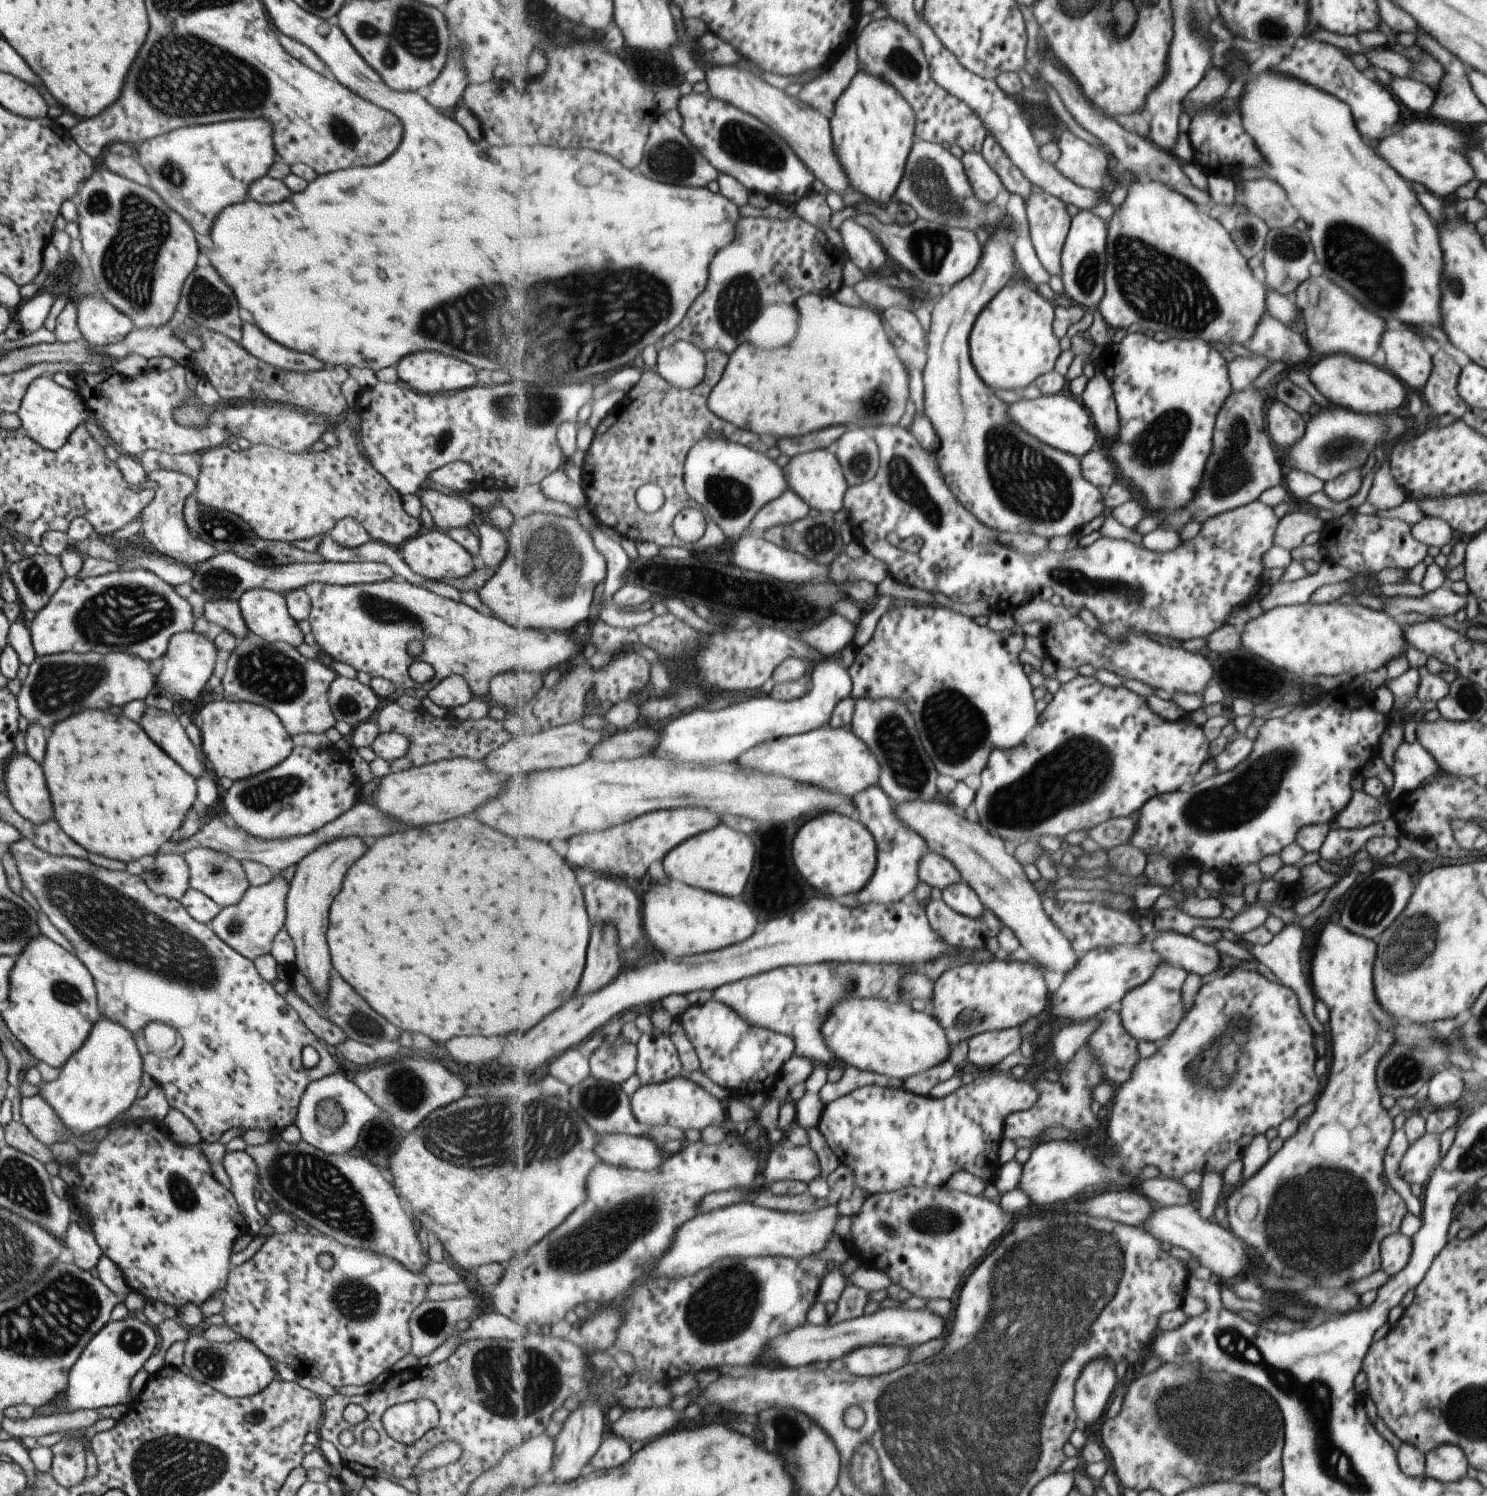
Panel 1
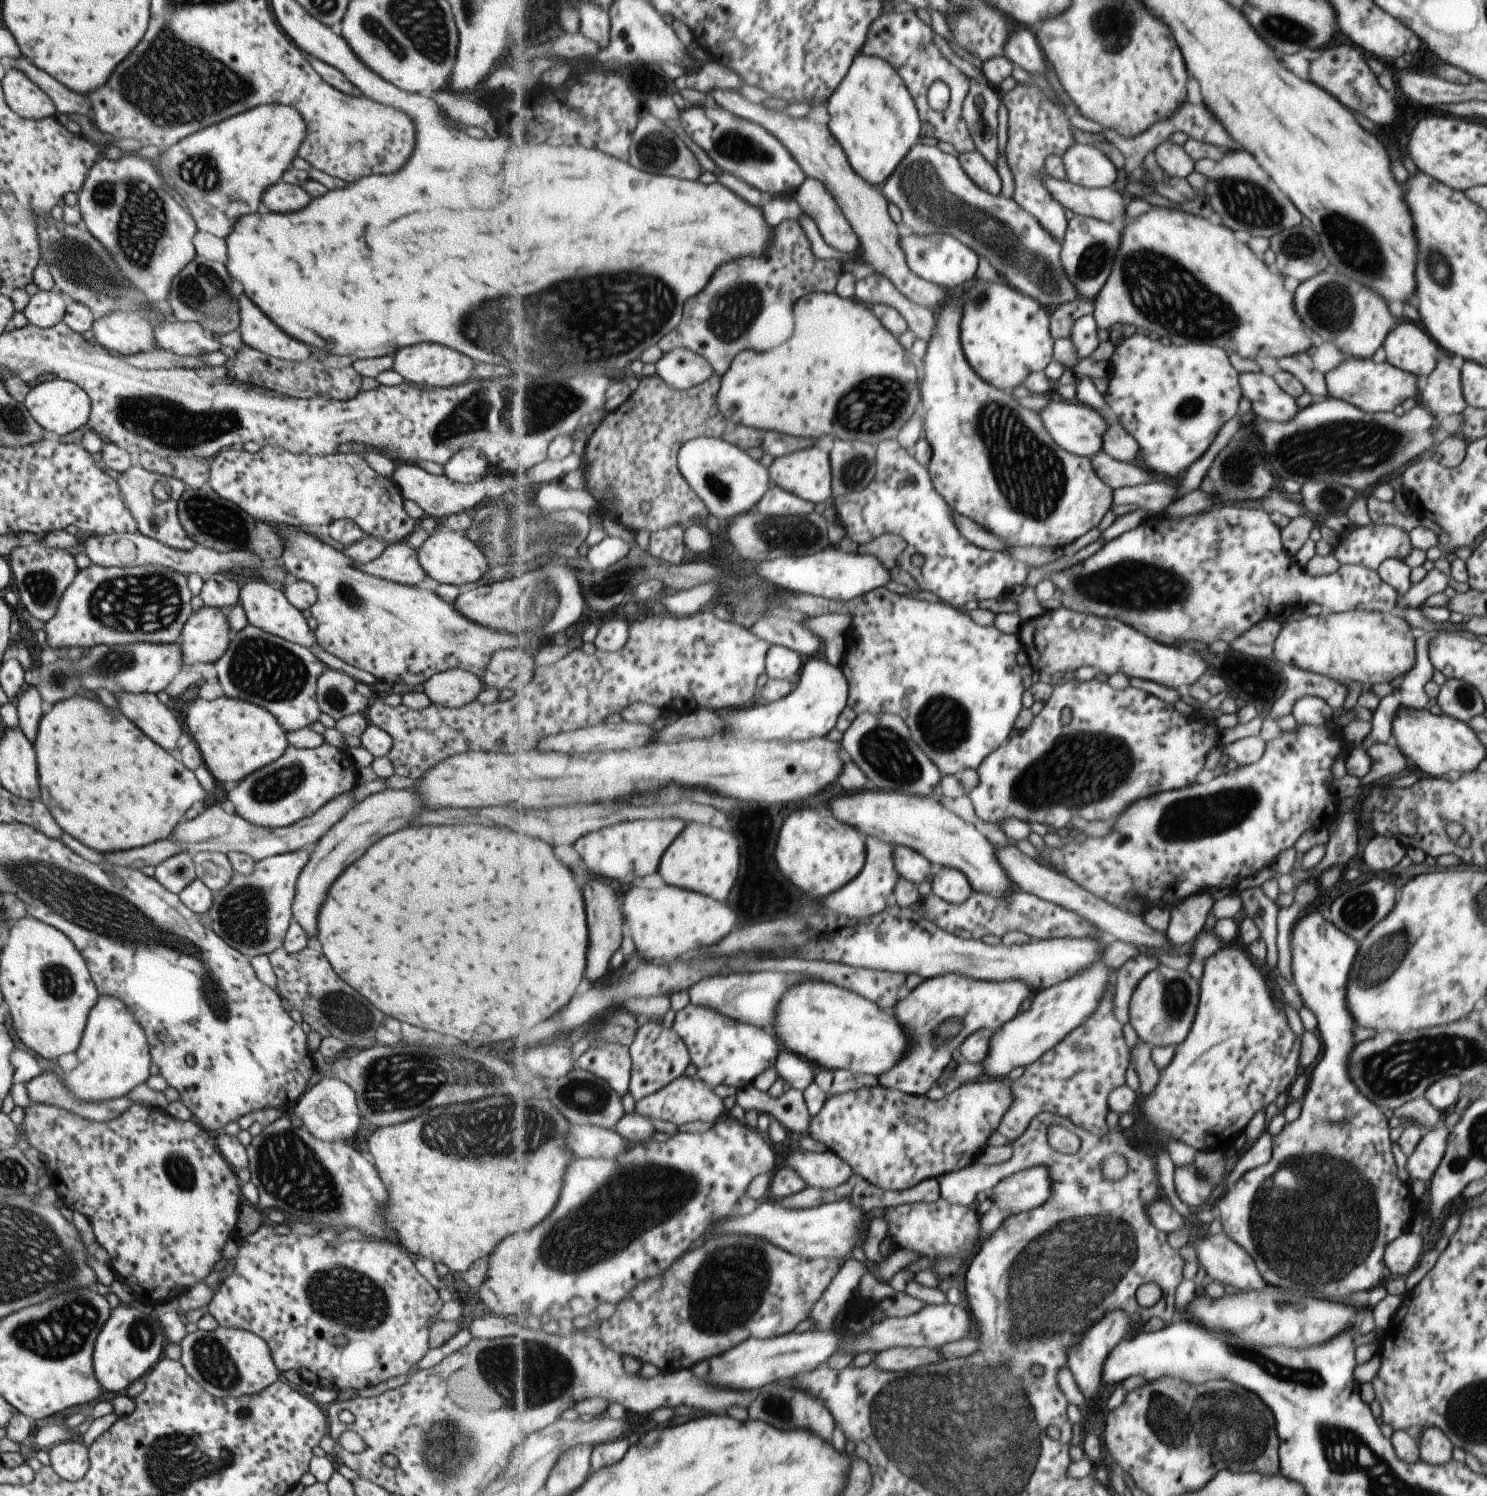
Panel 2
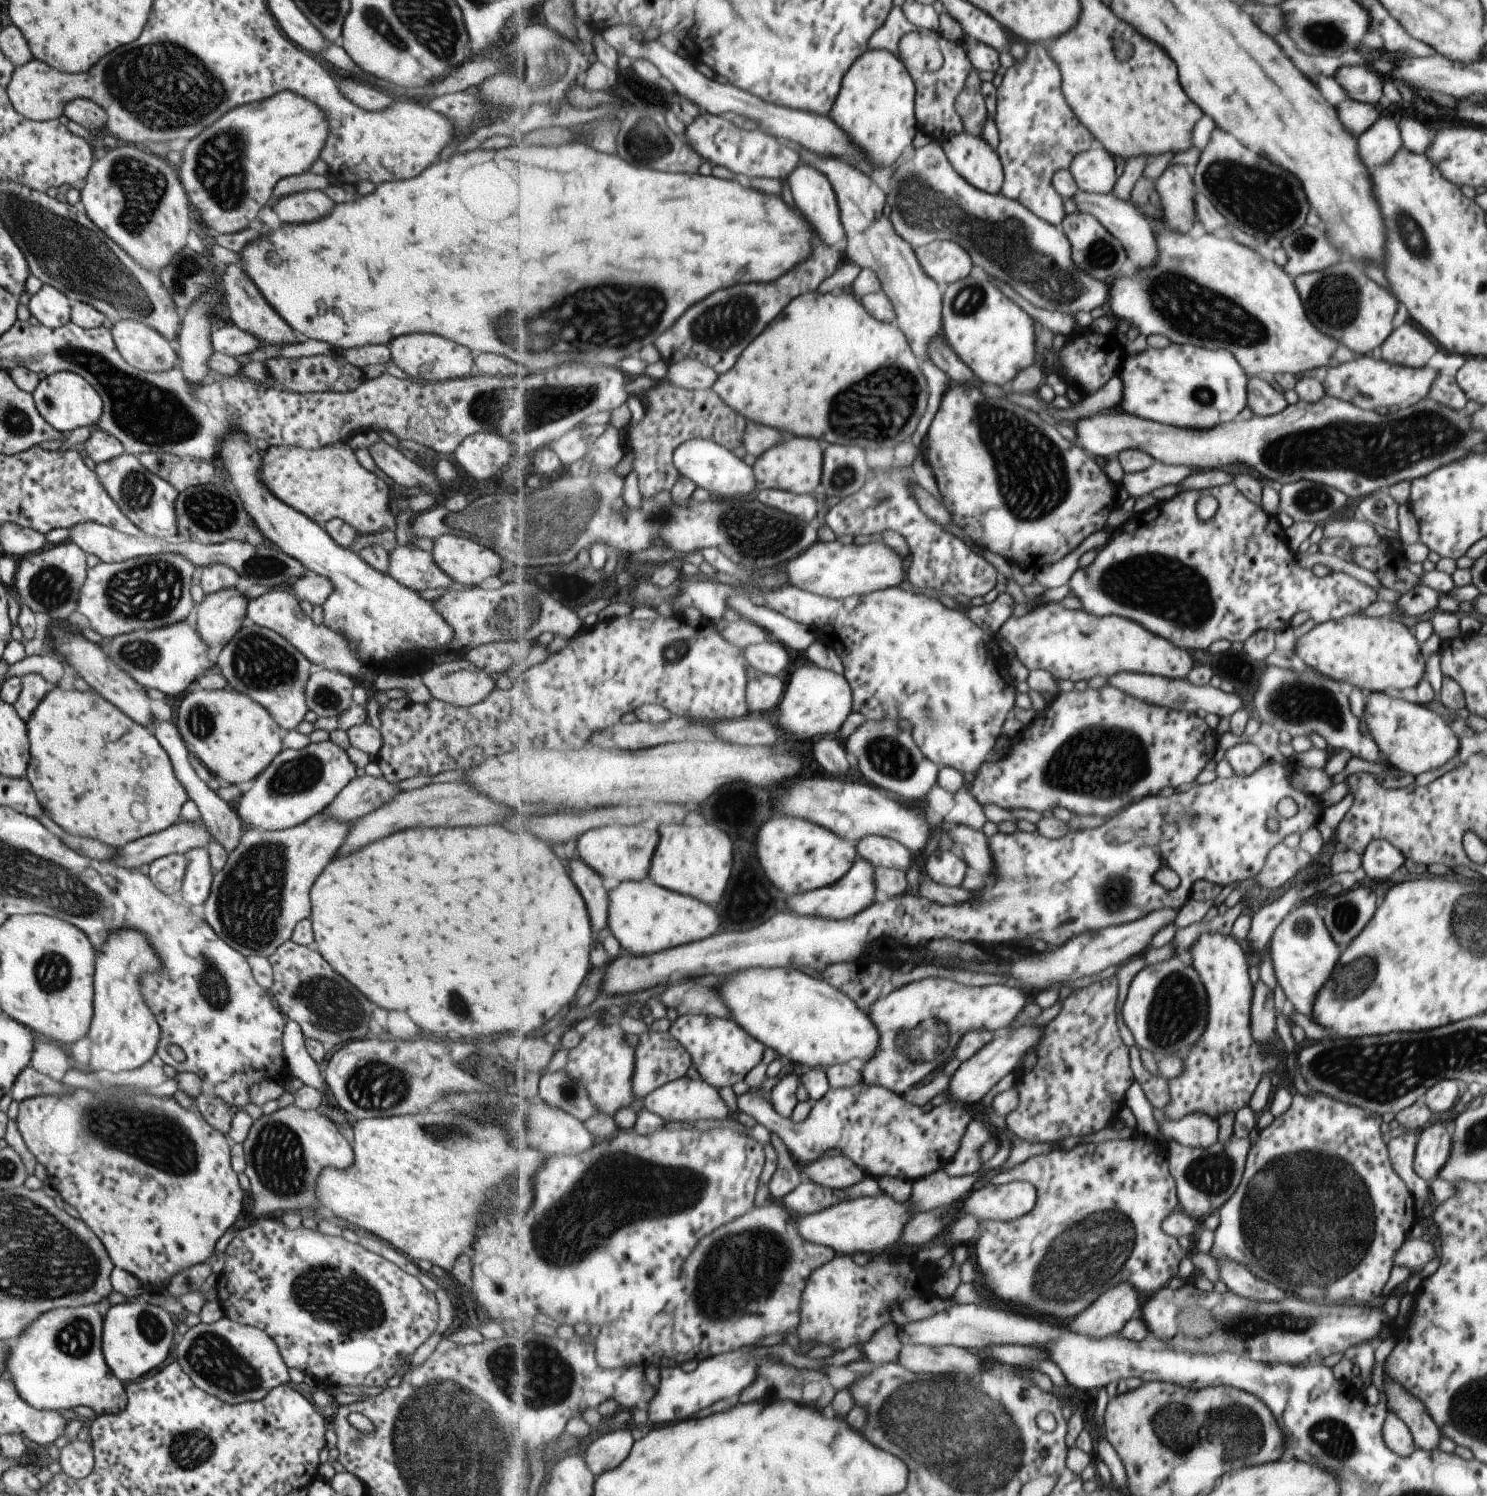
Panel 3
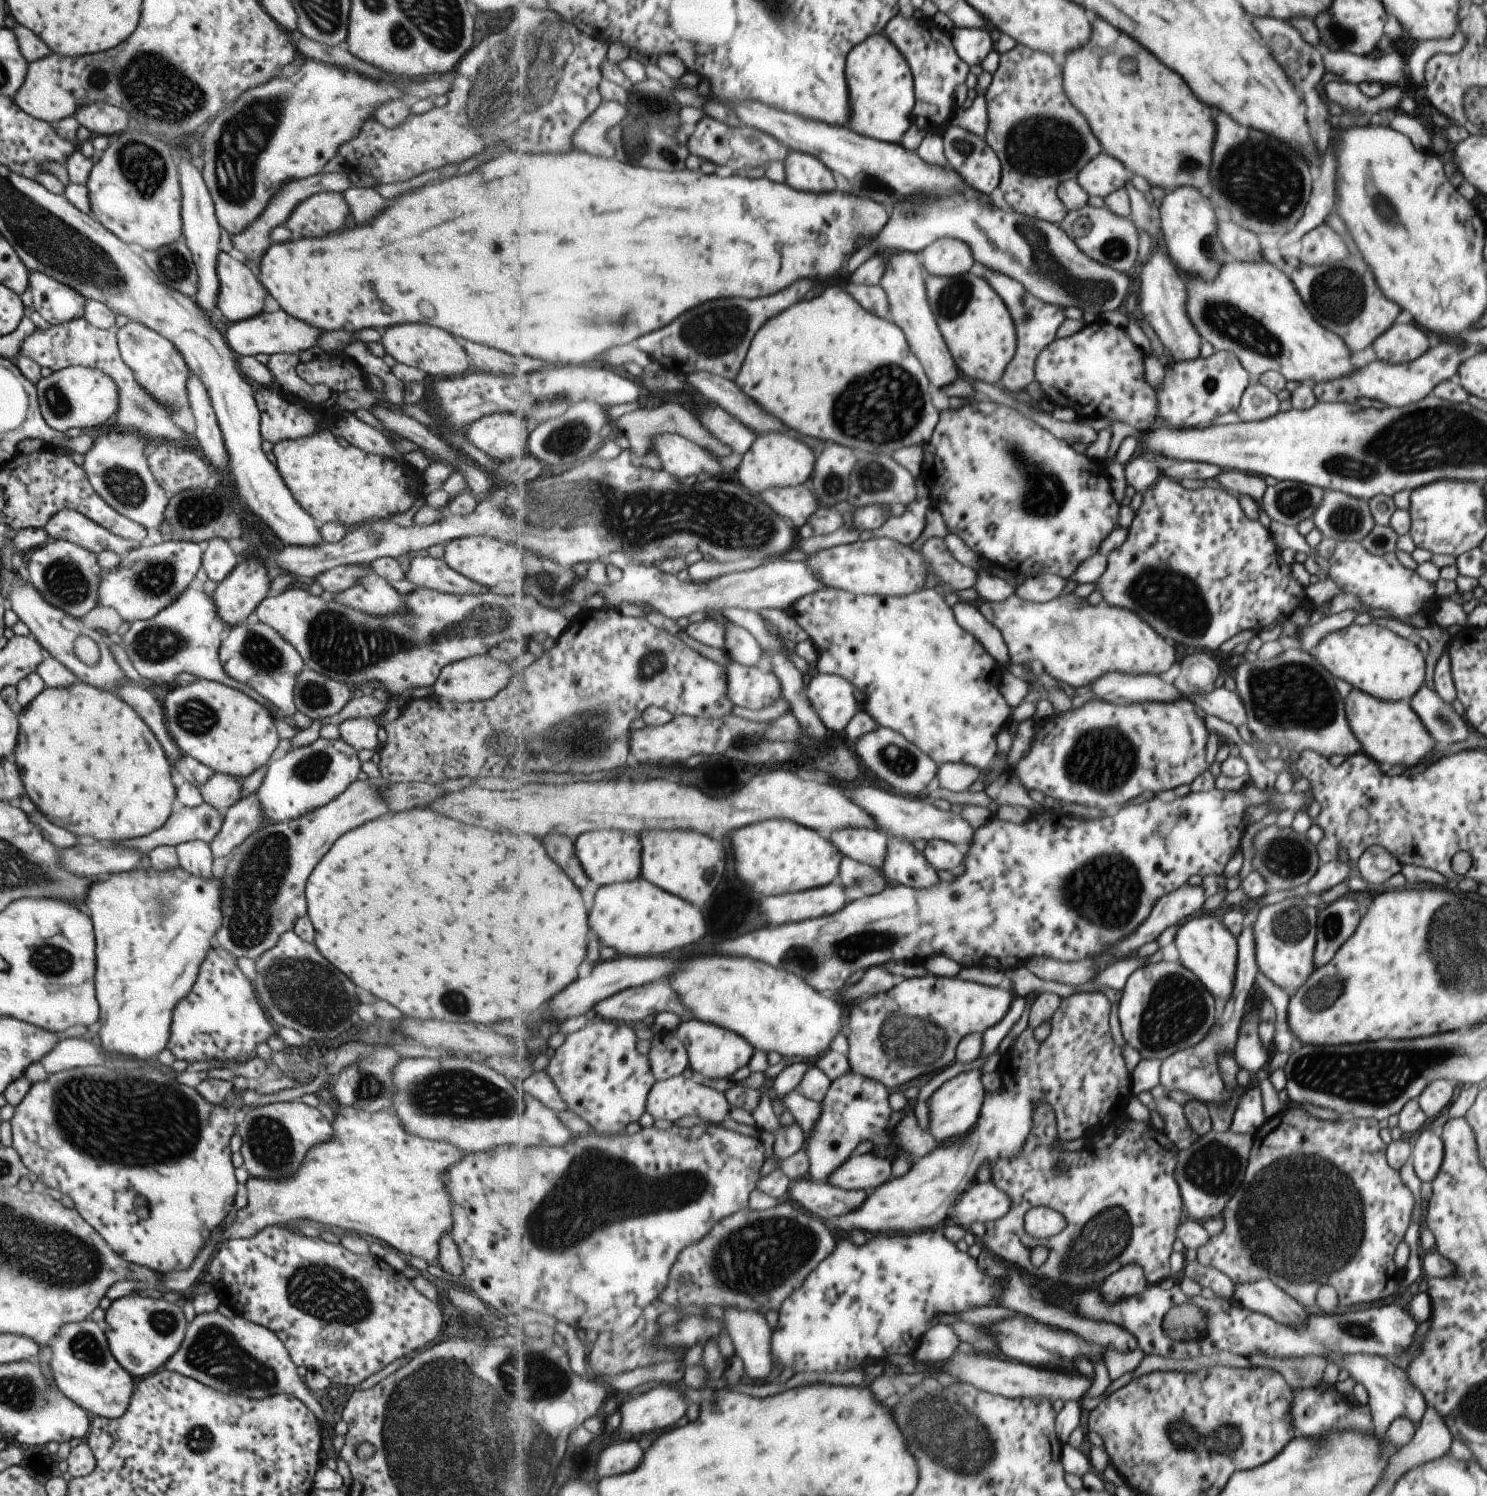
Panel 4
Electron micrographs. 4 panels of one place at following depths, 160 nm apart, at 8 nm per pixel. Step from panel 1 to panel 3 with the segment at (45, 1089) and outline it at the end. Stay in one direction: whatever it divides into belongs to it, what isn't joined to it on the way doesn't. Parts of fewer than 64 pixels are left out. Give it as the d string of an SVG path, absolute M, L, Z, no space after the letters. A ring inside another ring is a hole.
M119 928L119 930L113 930L111 934L107 933L105 942L101 943L95 954L92 976L93 1014L86 1032L90 1039L89 1068L91 1072L93 1070L95 1072L107 1070L107 1072L113 1072L113 1074L139 1068L149 1061L149 1058L156 1052L160 1035L158 1022L140 993L140 979L144 975L157 974L163 966L159 962L159 956L155 954L155 950L143 938L143 934L139 934L137 930L129 930L129 928Z

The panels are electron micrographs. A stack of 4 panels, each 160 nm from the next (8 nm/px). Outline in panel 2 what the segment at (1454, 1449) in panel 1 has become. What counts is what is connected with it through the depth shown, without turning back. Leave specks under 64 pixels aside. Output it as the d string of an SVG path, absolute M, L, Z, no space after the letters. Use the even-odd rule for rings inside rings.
M1423 1427L1420 1429L1419 1456L1423 1462L1430 1465L1443 1465L1452 1458L1452 1444L1437 1427Z

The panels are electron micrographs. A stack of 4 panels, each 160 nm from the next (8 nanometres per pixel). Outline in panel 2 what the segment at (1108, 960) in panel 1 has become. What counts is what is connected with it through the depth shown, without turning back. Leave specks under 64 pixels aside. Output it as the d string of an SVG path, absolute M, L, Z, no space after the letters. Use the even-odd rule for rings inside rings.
M1100 960L1091 968L1060 982L1048 989L1036 992L1030 1008L994 1031L990 1040L988 1057L982 1062L984 1071L979 1079L1005 1079L1017 1066L1027 1068L1049 1053L1064 1038L1073 1033L1098 1009L1111 983L1115 983L1118 972L1111 972Z

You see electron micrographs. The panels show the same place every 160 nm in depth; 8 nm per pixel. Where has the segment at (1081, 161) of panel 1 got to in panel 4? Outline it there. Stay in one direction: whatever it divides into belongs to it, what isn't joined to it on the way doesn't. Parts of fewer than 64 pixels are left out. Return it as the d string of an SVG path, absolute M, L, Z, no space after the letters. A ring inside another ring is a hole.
M1102 152L1087 163L1078 174L1077 180L1089 196L1100 196L1104 199L1116 190L1123 189L1130 179L1124 162Z

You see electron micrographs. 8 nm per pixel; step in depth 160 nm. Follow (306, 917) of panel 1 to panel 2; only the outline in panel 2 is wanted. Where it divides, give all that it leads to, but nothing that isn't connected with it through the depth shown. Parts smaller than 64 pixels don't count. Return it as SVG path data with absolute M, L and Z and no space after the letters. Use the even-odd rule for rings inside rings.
M384 789L355 803L316 843L306 865L301 869L295 883L292 900L292 920L300 926L308 938L315 937L316 916L319 905L326 897L329 885L352 862L355 862L380 838L389 833L409 827L425 808L415 791L410 789Z

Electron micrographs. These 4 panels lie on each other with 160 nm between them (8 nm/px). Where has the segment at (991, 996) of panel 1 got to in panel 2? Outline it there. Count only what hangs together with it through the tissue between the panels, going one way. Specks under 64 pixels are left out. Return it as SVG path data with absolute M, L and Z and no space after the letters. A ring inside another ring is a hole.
M947 973L938 977L924 980L894 1006L894 1015L910 1034L908 1053L891 1070L884 1072L877 1078L879 1084L890 1089L897 1088L907 1094L927 1094L937 1080L941 1078L943 1070L951 1064L953 1052L960 1049L962 1044L974 1032L981 1029L996 1031L1019 1014L1023 1002L1033 998L1035 992L1023 981L982 981L972 979L957 973Z

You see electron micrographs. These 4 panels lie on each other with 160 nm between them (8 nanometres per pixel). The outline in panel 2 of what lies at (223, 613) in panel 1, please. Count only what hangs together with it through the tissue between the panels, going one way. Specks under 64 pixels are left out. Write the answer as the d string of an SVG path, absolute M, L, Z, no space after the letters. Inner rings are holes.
M215 573L205 579L198 595L205 606L221 609L237 602L239 589L235 577L226 573Z

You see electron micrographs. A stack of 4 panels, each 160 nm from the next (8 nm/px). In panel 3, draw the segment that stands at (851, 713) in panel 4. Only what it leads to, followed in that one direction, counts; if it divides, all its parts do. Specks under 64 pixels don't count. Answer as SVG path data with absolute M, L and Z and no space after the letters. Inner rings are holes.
M809 661L807 666L798 668L789 678L786 687L786 693L783 695L783 700L779 704L778 726L785 730L784 734L794 734L809 738L817 738L817 736L829 736L829 734L837 734L842 729L843 724L854 710L854 690L847 677L842 674L830 670L823 670Z

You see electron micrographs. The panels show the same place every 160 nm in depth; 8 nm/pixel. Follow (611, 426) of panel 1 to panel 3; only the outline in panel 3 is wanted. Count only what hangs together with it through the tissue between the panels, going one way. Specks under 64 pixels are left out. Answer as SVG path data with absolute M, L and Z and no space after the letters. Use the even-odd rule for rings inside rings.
M667 380L655 382L642 396L647 404L641 422L628 431L627 448L635 452L633 469L639 476L639 490L643 497L654 497L659 491L671 490L680 472L674 463L674 452L691 439L711 439L729 450L744 446L747 422L713 389L689 390Z

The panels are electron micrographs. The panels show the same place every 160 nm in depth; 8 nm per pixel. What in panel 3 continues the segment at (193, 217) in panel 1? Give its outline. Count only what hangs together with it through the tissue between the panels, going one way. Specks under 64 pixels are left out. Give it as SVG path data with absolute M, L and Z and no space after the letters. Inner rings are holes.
M281 91L263 100L239 105L207 126L207 130L189 140L182 149L181 165L175 173L186 192L192 211L197 212L213 235L239 232L256 223L257 212L269 204L274 184L279 179L310 170L329 133L328 118L319 105L291 91Z

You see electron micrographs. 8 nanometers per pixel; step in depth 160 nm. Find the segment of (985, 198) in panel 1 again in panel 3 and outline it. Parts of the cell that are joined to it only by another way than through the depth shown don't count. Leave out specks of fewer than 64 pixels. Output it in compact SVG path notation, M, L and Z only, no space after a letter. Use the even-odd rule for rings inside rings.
M963 130L942 143L955 170L975 188L994 195L1002 192L1005 178L1002 159L983 137Z

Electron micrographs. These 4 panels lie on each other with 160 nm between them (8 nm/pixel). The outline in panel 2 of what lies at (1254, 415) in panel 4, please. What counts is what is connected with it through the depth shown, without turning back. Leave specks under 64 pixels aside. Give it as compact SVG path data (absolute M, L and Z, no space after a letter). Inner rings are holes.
M1240 373L1239 389L1259 420L1283 422L1299 410L1294 398L1264 373Z

